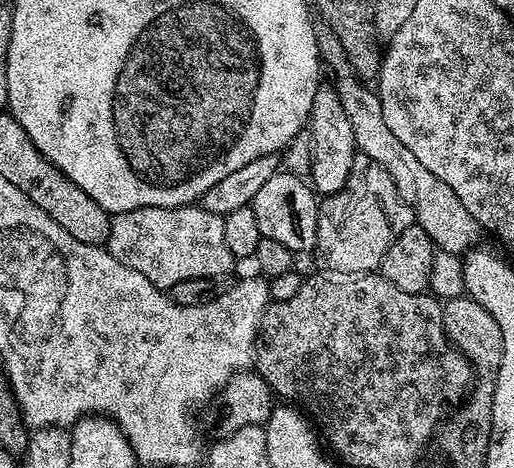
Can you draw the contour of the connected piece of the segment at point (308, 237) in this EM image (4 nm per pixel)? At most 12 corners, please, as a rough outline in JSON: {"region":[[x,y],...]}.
{"region":[[279,171],[252,206],[262,237],[294,255],[317,248],[319,197]]}

